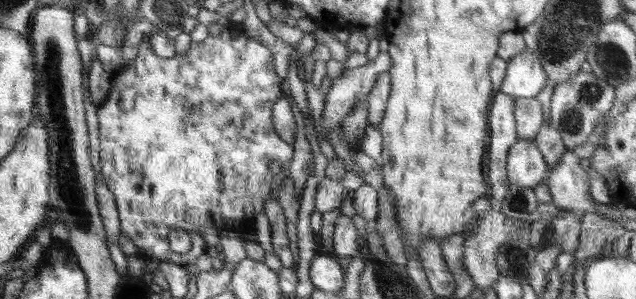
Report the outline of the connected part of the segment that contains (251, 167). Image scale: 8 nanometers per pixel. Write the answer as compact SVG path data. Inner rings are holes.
M231 23L226 27L221 24L212 24L209 36L205 40L191 42L187 45L189 47L187 51L182 54L176 54L172 58L162 58L155 55L153 49L151 49L149 37L150 35L143 37L135 61L130 65L125 63L124 69L120 73L113 75L112 94L108 102L103 104L103 106L98 106L97 109L102 180L114 194L122 234L129 237L135 244L138 252L137 255L145 259L157 258L161 263L173 262L174 264L186 267L195 264L200 255L208 252L207 244L201 235L197 234L197 230L211 224L209 216L215 210L225 212L225 214L243 214L245 220L249 220L249 218L255 218L259 213L263 213L266 207L266 200L270 198L270 194L274 190L277 192L276 198L279 198L278 192L281 188L283 178L285 175L289 175L288 171L293 158L294 147L277 135L271 122L273 104L284 93L281 90L283 79L276 73L274 67L274 54L258 40L245 36L240 25ZM269 162L277 162L281 166L282 171L280 173L272 173L268 167ZM172 230L184 230L191 237L193 246L191 246L189 252L176 254L171 251L168 236Z

